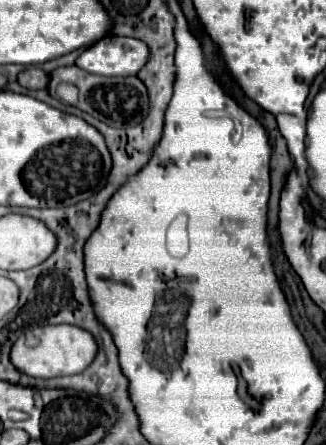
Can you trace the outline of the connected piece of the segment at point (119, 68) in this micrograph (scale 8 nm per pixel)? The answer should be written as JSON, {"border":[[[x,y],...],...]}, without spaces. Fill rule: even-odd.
{"border":[[[107,35],[87,47],[75,61],[87,73],[95,75],[137,75],[147,59],[147,47],[139,39]]]}

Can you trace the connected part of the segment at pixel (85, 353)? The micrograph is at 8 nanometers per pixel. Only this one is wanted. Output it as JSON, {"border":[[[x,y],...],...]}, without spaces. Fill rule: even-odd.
{"border":[[[45,325],[25,331],[13,343],[11,363],[15,363],[15,369],[23,371],[25,375],[31,375],[35,379],[51,379],[85,371],[89,363],[95,359],[95,353],[97,353],[97,343],[87,331],[75,325]]]}

